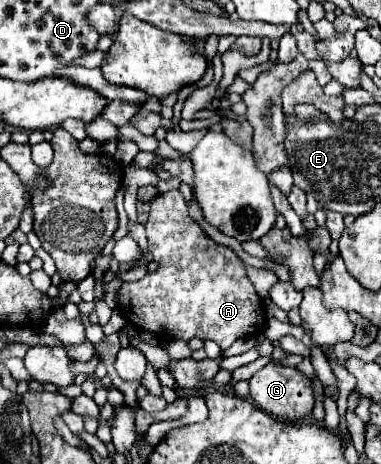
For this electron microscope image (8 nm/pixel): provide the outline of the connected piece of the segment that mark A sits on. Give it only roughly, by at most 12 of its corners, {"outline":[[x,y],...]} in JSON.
{"outline":[[151,201],[155,273],[119,289],[127,321],[161,341],[225,351],[265,327],[233,249]]}

